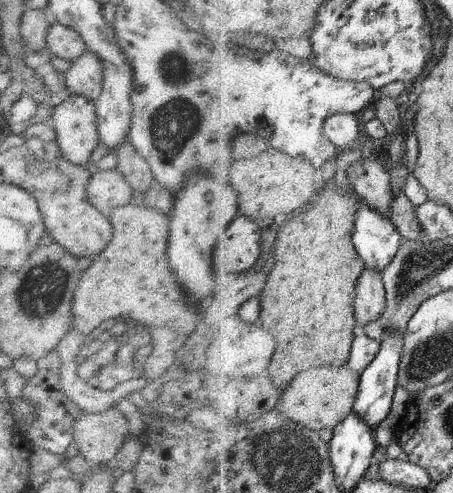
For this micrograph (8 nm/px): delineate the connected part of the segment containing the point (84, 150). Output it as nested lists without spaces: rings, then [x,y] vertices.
[[[71,93],[71,95],[60,104],[55,106],[50,116],[57,132],[57,143],[61,155],[72,164],[86,167],[91,160],[92,152],[100,144],[99,132],[96,124],[97,112],[95,102],[88,97]]]

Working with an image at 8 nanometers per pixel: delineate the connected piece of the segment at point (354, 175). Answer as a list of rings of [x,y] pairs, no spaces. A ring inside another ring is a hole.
[[[371,155],[355,162],[348,169],[350,184],[358,192],[360,198],[386,213],[390,218],[393,213],[392,176],[386,166],[375,161]]]

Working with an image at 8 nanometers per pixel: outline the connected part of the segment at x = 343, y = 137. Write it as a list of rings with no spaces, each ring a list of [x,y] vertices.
[[[337,114],[325,122],[325,133],[340,150],[354,146],[362,129],[361,116],[355,114]]]

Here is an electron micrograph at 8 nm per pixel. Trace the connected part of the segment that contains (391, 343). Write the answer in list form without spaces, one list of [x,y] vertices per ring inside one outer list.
[[[386,329],[386,336],[382,337],[383,348],[372,363],[363,373],[359,399],[356,401],[355,412],[362,417],[374,430],[382,426],[383,422],[390,416],[393,402],[399,387],[399,374],[403,361],[403,348],[405,336]]]

